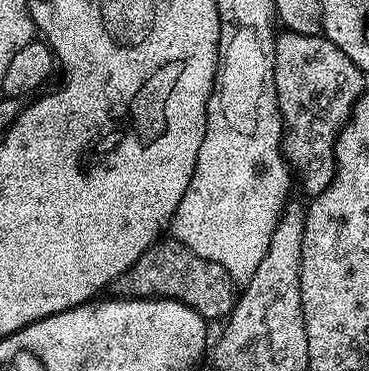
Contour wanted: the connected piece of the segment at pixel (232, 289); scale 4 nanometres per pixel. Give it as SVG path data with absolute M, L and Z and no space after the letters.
M174 238L156 240L125 274L115 279L114 291L123 298L158 298L161 300L179 300L185 306L197 310L204 320L222 321L231 315L237 299L237 281L228 274L225 266L201 258L192 248L186 248Z

